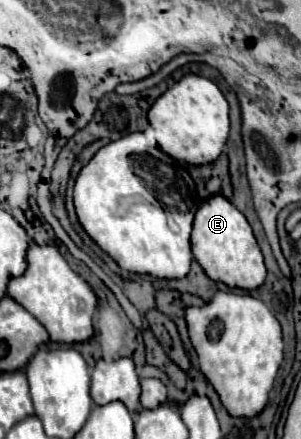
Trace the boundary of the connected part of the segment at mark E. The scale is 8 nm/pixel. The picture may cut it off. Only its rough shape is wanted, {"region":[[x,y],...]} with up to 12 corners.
{"region":[[223,195],[197,209],[191,251],[213,281],[251,291],[265,263]]}

